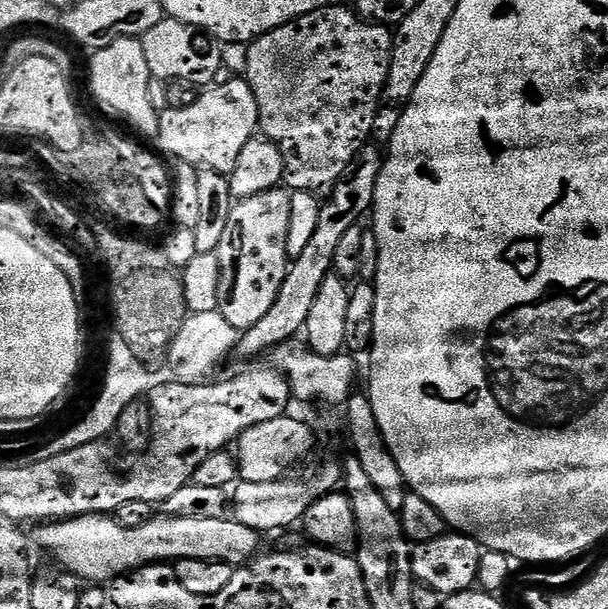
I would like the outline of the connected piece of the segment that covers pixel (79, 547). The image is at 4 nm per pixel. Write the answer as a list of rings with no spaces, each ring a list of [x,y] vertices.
[[[85,514],[83,518],[54,520],[43,525],[38,542],[78,579],[90,584],[106,584],[129,575],[139,566],[166,564],[170,558],[187,558],[190,564],[227,562],[232,568],[246,565],[259,553],[259,531],[234,521],[233,517],[155,516],[143,526],[123,526],[117,517]]]

